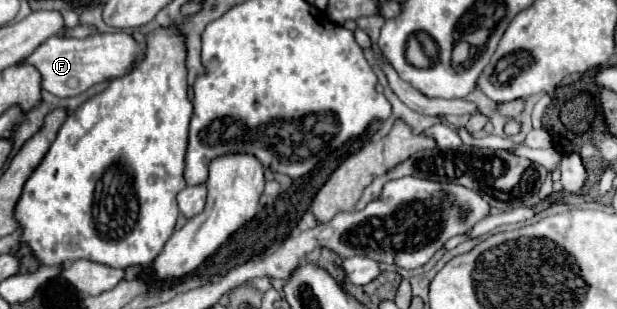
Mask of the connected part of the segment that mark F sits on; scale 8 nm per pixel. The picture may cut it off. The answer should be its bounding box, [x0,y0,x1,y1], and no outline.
[20,33,144,97]

